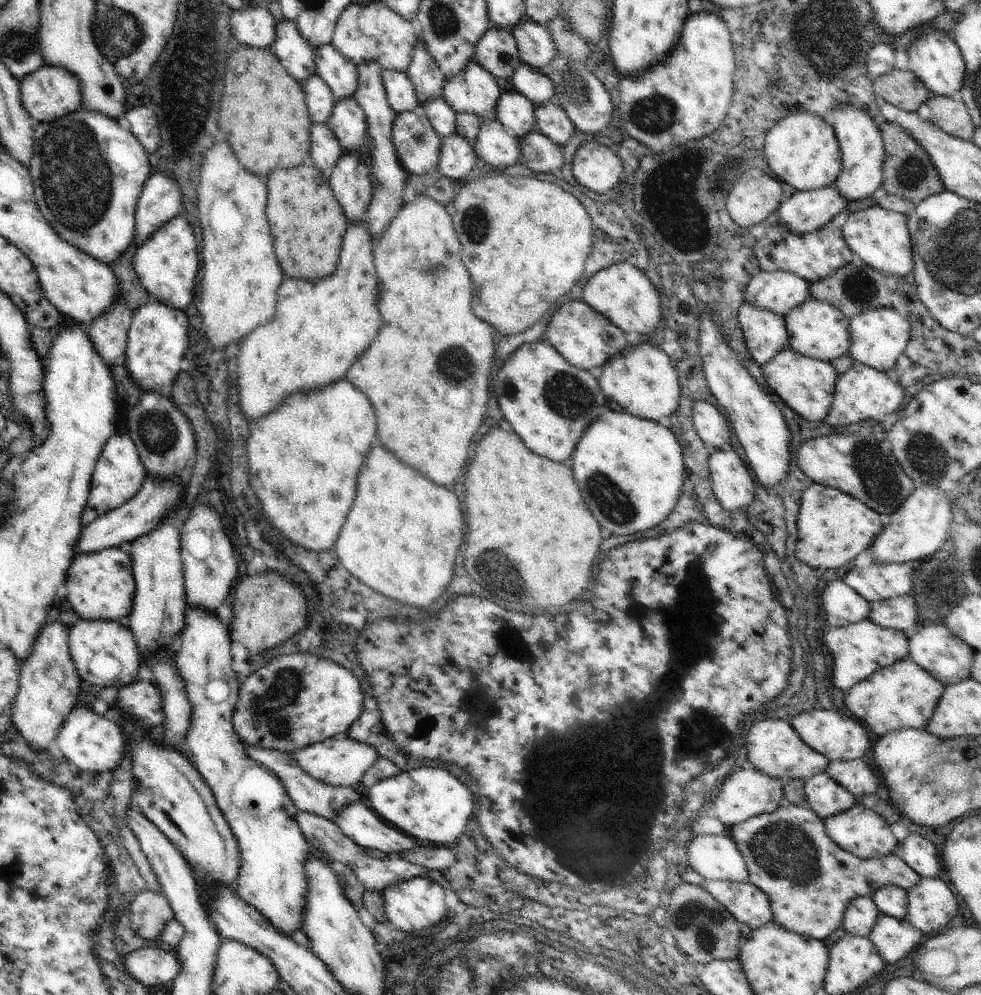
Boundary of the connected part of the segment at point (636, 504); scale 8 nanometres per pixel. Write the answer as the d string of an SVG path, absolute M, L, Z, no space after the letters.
M605 408L584 430L572 452L572 472L586 506L602 528L611 534L626 536L646 532L670 516L680 498L686 480L682 447L674 433L658 421L632 416Z

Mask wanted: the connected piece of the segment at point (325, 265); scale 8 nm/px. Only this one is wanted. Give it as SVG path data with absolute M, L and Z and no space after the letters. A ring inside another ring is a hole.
M296 166L292 170L276 170L268 178L268 224L274 236L274 254L284 270L292 274L290 278L318 280L334 274L338 266L340 244L346 234L346 218L332 196L329 180L316 166ZM280 230L286 230L284 238L298 240L280 240Z

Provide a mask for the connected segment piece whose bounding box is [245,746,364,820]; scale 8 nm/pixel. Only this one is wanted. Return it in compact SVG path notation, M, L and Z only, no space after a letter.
M245 746L245 748L248 756L254 762L266 766L266 768L269 768L280 778L280 782L286 788L289 800L292 800L292 804L296 806L298 811L309 812L310 814L316 814L316 816L323 816L328 820L334 820L336 818L336 812L340 812L346 804L350 804L350 802L364 802L361 795L353 787L334 787L312 778L300 768L296 759L286 754L286 752L264 750L260 746Z

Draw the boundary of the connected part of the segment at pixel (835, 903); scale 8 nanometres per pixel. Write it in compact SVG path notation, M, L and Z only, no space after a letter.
M782 803L772 812L758 814L733 825L729 828L728 835L734 840L738 852L746 863L747 881L760 888L767 894L767 898L770 898L774 913L773 921L786 930L816 940L822 941L824 938L828 938L834 930L841 926L847 906L854 898L871 897L886 885L899 886L902 890L909 891L916 888L921 879L916 871L899 857L899 853L862 860L846 852L828 836L822 818L814 811L798 805Z

